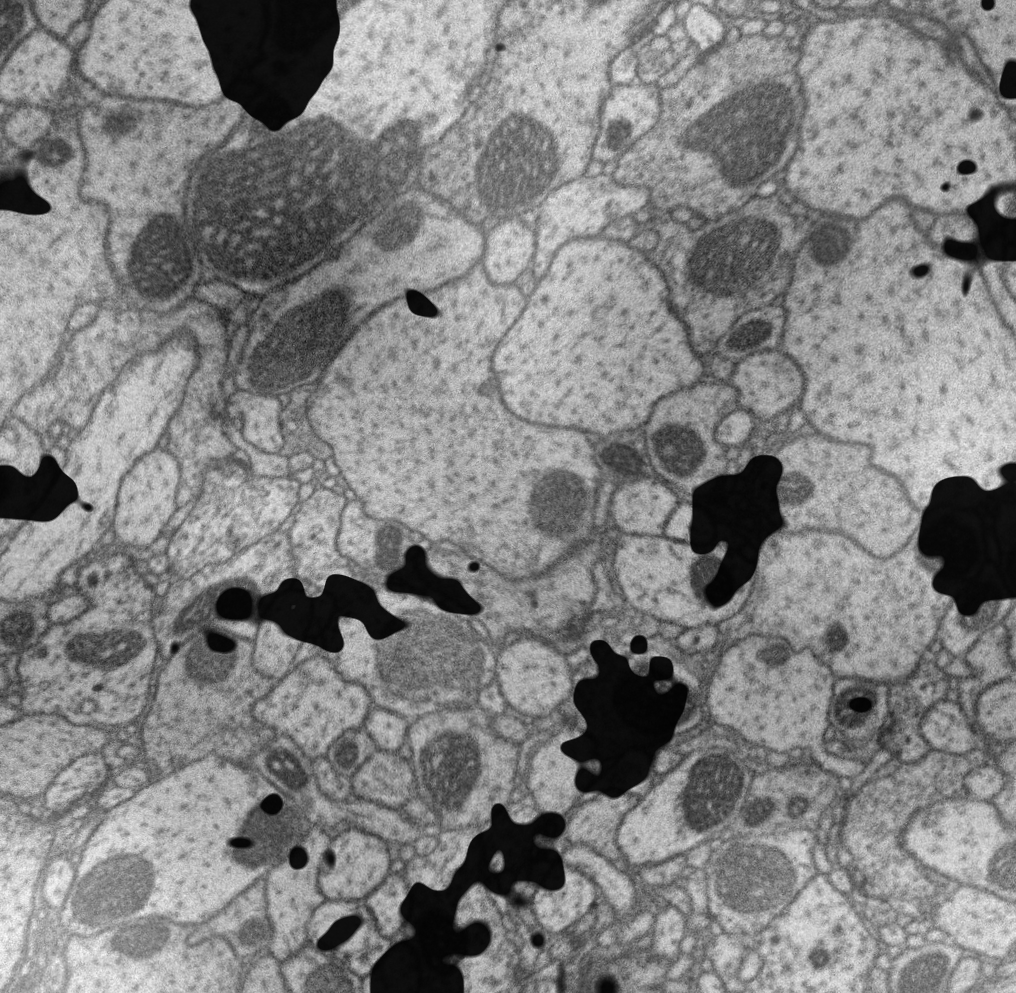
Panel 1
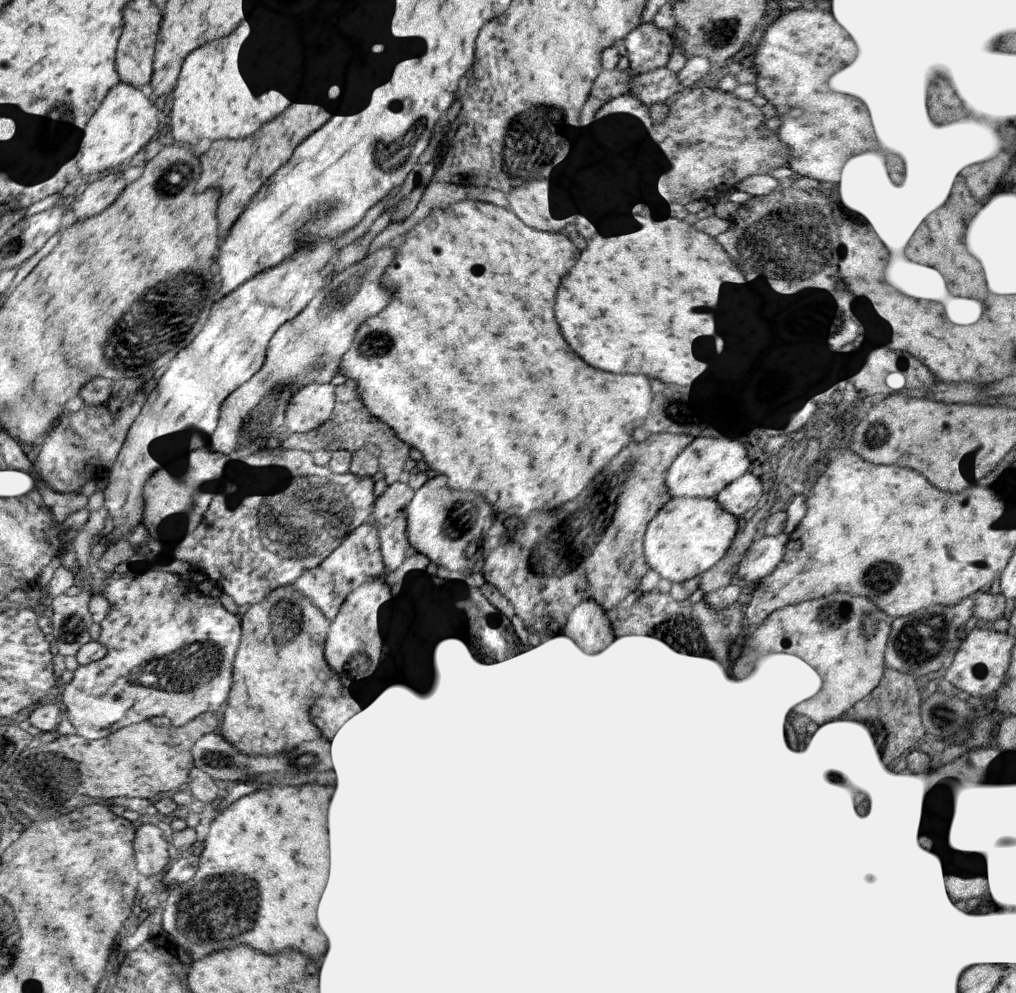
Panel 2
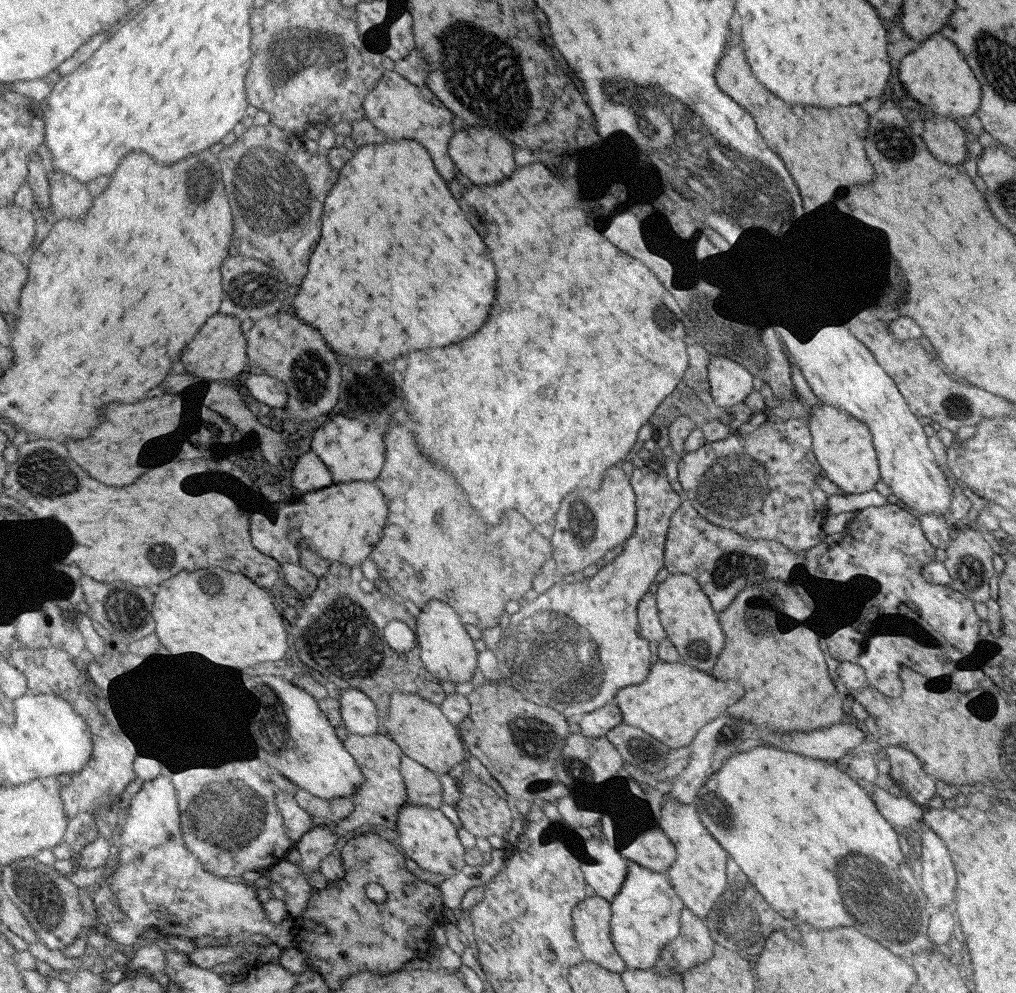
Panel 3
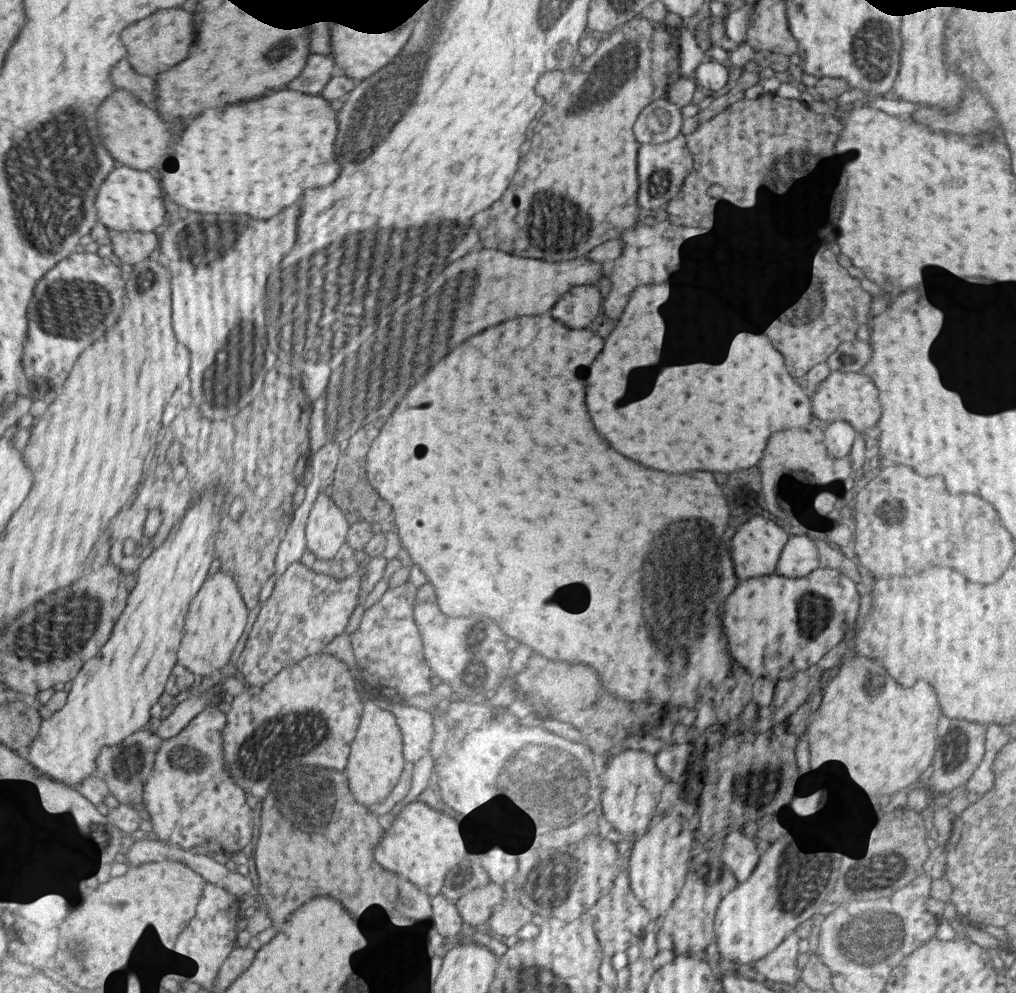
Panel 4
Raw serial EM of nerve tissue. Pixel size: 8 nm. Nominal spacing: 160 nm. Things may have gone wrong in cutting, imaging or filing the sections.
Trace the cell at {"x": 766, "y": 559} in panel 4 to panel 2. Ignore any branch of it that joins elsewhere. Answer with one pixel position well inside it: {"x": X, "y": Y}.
{"x": 704, "y": 467}

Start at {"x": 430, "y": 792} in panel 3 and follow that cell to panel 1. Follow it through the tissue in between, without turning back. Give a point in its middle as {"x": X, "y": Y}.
{"x": 618, "y": 891}

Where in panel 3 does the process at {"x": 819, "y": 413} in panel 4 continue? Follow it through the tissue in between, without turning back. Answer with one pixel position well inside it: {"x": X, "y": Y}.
{"x": 217, "y": 352}

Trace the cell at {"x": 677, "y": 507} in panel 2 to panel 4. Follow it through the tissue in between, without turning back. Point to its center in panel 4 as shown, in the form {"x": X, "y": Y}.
{"x": 777, "y": 625}

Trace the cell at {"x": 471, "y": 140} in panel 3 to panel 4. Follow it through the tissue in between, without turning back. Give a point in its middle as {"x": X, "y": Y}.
{"x": 576, "y": 309}

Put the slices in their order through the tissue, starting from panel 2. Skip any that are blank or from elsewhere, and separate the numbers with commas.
2, 3, 1, 4

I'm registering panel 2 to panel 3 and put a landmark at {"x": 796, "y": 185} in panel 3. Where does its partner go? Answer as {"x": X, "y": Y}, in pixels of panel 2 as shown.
{"x": 252, "y": 225}

